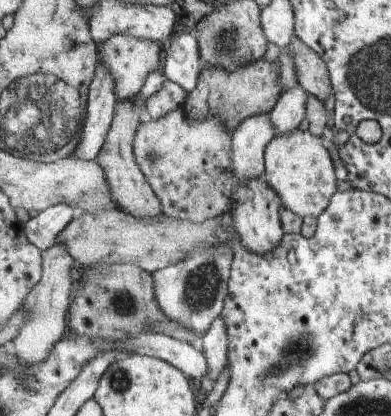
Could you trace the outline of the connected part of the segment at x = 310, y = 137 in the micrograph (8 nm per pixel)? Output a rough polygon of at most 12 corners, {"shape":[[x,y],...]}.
{"shape":[[276,135],[263,179],[283,206],[319,216],[338,190],[328,145]]}

